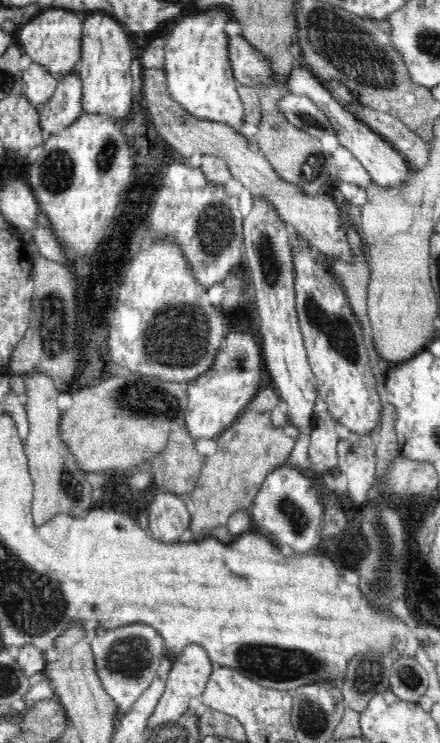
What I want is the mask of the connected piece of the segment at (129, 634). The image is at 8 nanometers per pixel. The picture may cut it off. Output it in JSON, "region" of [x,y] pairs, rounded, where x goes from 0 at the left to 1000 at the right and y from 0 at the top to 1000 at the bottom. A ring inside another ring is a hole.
{"region":[[[327,838],[289,840],[257,849],[227,844],[205,859],[205,872],[227,919],[268,952],[259,966],[268,970],[345,921],[364,890],[380,882],[373,875],[373,860],[355,847]]]}

